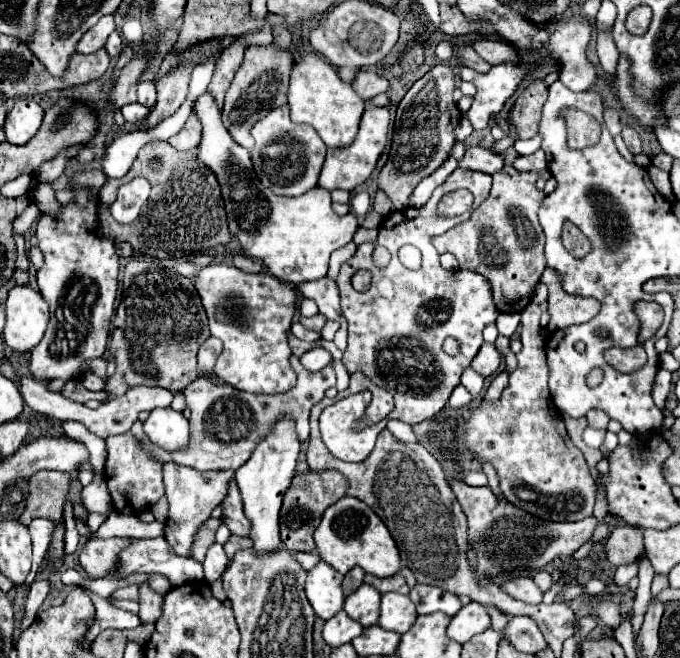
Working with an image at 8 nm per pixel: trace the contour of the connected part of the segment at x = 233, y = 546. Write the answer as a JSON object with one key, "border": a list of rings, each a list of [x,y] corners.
{"border":[[[231,536],[231,540],[223,546],[225,548],[225,552],[227,552],[227,556],[229,558],[233,558],[235,556],[235,552],[239,552],[239,550],[245,550],[245,548],[251,548],[253,546],[253,542],[249,540],[249,538],[239,538],[239,536]]]}

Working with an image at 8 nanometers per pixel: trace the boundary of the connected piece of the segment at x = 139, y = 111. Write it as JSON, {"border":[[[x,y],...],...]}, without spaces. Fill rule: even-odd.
{"border":[[[139,102],[123,106],[123,108],[121,108],[121,112],[123,112],[125,122],[131,122],[131,124],[133,124],[133,122],[137,122],[137,120],[141,120],[141,118],[145,118],[145,116],[149,114],[149,110],[147,110],[145,106],[141,106]]]}

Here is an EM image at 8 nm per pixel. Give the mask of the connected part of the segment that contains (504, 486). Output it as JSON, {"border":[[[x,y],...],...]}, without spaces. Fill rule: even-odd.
{"border":[[[531,302],[521,312],[521,342],[523,348],[517,354],[517,368],[509,376],[509,386],[503,390],[499,400],[485,402],[477,406],[477,410],[471,414],[471,418],[465,424],[465,448],[475,454],[479,464],[491,464],[499,476],[499,488],[503,496],[517,504],[519,508],[525,508],[527,512],[533,512],[533,516],[541,516],[543,520],[583,520],[587,516],[593,516],[595,506],[595,480],[589,472],[589,466],[583,458],[583,452],[569,440],[563,420],[559,422],[559,414],[551,402],[547,378],[549,368],[545,360],[545,342],[539,336],[541,324],[541,308],[539,304]]]}

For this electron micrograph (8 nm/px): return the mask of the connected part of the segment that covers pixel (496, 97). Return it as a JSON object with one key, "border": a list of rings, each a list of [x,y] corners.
{"border":[[[503,62],[503,64],[491,66],[487,74],[479,74],[469,68],[459,70],[461,80],[473,82],[477,88],[473,106],[467,112],[475,130],[485,128],[489,118],[503,110],[505,102],[515,94],[515,90],[525,78],[525,72],[531,68],[533,64],[525,66],[523,62]]]}

